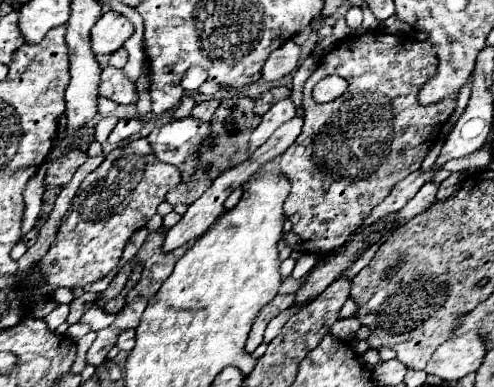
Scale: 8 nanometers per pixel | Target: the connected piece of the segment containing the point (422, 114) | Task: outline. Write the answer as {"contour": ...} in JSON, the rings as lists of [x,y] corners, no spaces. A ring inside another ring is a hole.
{"contour":[[[374,30],[374,32],[368,32],[368,34],[364,34],[364,36],[354,36],[354,34],[350,34],[350,36],[346,36],[344,40],[340,40],[340,42],[336,44],[336,48],[320,60],[318,68],[314,70],[314,74],[312,74],[312,76],[306,80],[306,84],[304,84],[304,104],[302,104],[302,110],[304,110],[304,126],[302,126],[302,132],[300,132],[300,136],[296,138],[296,142],[280,156],[282,174],[284,174],[284,176],[290,180],[290,184],[292,184],[292,190],[290,190],[290,194],[288,194],[286,202],[284,202],[284,212],[286,212],[286,216],[288,216],[292,222],[292,230],[300,236],[300,240],[302,240],[302,250],[304,250],[304,252],[312,252],[312,254],[316,254],[316,256],[326,256],[326,254],[332,252],[336,246],[344,244],[344,242],[348,240],[348,236],[364,222],[364,216],[368,216],[368,212],[372,212],[372,208],[376,208],[376,204],[380,204],[380,200],[384,200],[384,196],[388,196],[388,192],[392,192],[394,184],[400,182],[400,180],[404,180],[404,176],[410,176],[412,172],[416,172],[416,170],[420,168],[422,160],[424,160],[426,154],[428,154],[428,148],[434,146],[442,124],[450,118],[450,114],[452,114],[454,108],[456,108],[456,100],[454,100],[454,98],[448,98],[448,100],[444,100],[444,102],[440,102],[440,104],[432,104],[432,106],[420,106],[420,104],[418,104],[416,94],[418,94],[418,90],[422,88],[422,84],[424,84],[426,80],[430,80],[430,78],[436,74],[436,68],[438,68],[436,52],[432,50],[432,46],[430,46],[428,42],[420,42],[420,40],[416,40],[416,38],[406,38],[406,36],[386,34],[386,32],[382,32],[382,30]],[[330,74],[338,74],[338,76],[346,78],[346,80],[348,80],[348,88],[346,88],[346,92],[344,92],[340,98],[336,98],[336,100],[332,100],[332,102],[326,102],[326,104],[318,104],[318,102],[312,98],[312,90],[314,90],[314,86],[316,86],[322,78],[326,78],[326,76],[330,76]]]}

